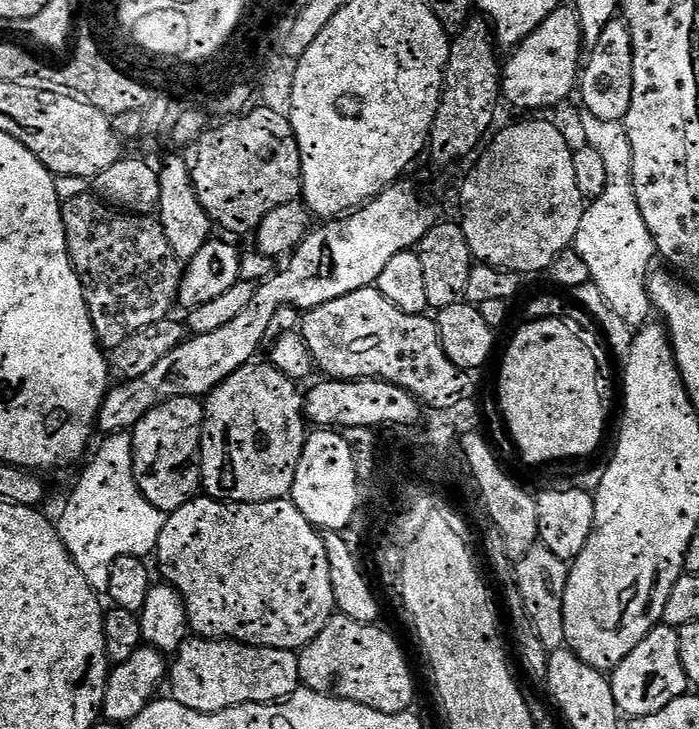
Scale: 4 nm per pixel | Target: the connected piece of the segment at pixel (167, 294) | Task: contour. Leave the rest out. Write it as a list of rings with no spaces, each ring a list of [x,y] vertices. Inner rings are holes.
[[[90,192],[67,199],[61,212],[72,268],[78,274],[91,324],[102,348],[113,350],[136,333],[136,316],[144,320],[144,327],[169,317],[182,272],[157,217],[111,212]],[[108,308],[116,308],[116,312],[108,316]]]

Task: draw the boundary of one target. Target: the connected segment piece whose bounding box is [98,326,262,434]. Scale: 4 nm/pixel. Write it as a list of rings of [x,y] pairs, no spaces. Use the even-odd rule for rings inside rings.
[[[224,326],[210,330],[210,334],[193,335],[192,340],[185,339],[176,348],[166,354],[156,366],[137,380],[120,382],[120,385],[109,387],[104,397],[98,417],[98,428],[101,433],[127,432],[135,428],[139,420],[162,402],[179,396],[207,397],[230,374],[253,363],[262,346],[256,340],[224,340]]]

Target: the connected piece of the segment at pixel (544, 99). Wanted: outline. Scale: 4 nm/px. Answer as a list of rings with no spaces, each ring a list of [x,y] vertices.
[[[572,6],[555,8],[503,65],[503,99],[509,100],[516,108],[525,108],[528,114],[536,114],[539,108],[552,108],[562,103],[571,92],[573,95],[577,91],[585,48],[583,26],[580,25],[577,9]]]

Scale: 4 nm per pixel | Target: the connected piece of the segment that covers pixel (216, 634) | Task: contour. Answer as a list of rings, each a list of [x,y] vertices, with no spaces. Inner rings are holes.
[[[207,494],[190,498],[178,510],[174,510],[165,519],[162,526],[162,534],[158,538],[158,546],[154,553],[154,560],[160,563],[160,572],[165,581],[180,591],[180,597],[184,599],[184,605],[188,611],[188,622],[193,632],[200,638],[223,638],[225,640],[239,640],[245,644],[252,644],[255,648],[286,648],[299,650],[305,648],[330,622],[330,618],[336,612],[334,602],[334,586],[330,586],[330,562],[326,558],[326,546],[324,537],[312,523],[298,510],[298,506],[291,499],[263,500],[257,504],[229,504],[219,500],[213,500]]]

